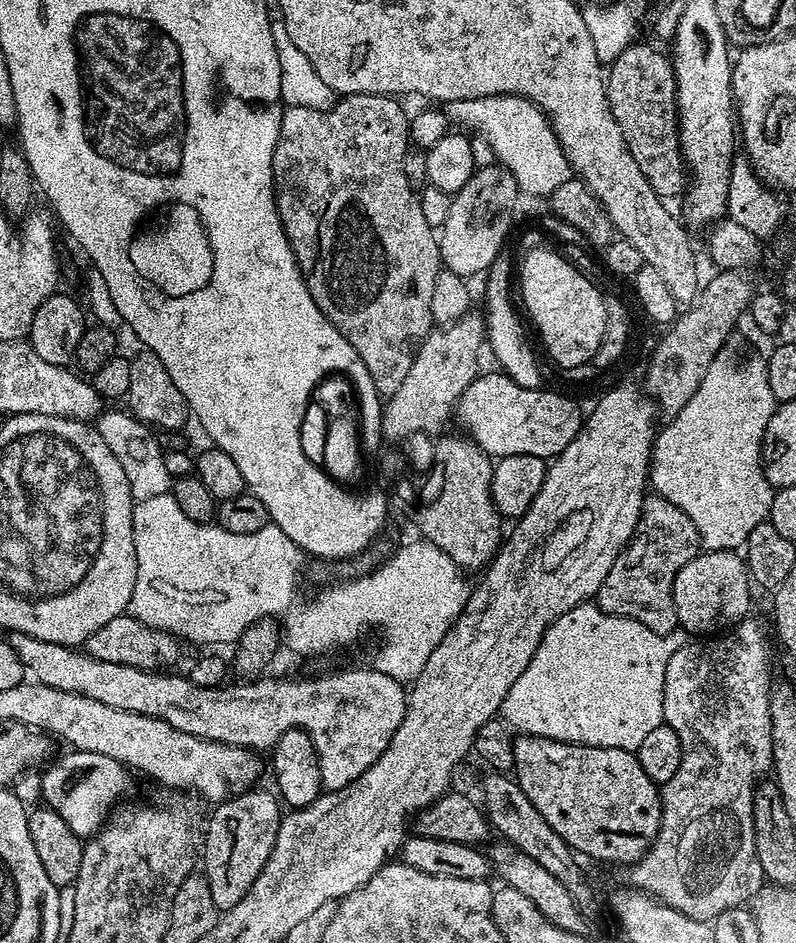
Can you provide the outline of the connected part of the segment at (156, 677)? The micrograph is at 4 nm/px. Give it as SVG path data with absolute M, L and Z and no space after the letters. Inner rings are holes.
M13 632L7 637L7 642L14 650L14 654L18 654L18 658L24 663L25 669L35 683L45 684L54 690L82 694L106 706L114 706L118 710L163 718L176 730L194 734L198 738L233 744L239 748L271 750L282 738L282 734L286 734L286 730L301 728L306 734L310 734L314 750L318 750L322 782L329 792L337 792L350 786L354 778L358 778L366 770L370 770L374 762L378 762L378 758L388 749L390 738L394 730L398 730L408 709L405 685L376 671L372 666L348 668L345 672L328 672L325 676L308 676L305 680L252 678L247 682L240 682L244 684L229 683L219 688L203 688L184 674L168 676L172 674L164 670L135 668L118 662L102 662L79 647L67 648L54 642L42 642L30 634Z

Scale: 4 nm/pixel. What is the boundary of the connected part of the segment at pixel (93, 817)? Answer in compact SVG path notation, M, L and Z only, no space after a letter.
M68 750L65 756L59 756L57 755L43 769L45 772L39 777L43 803L53 808L58 818L64 819L66 826L74 830L74 834L78 834L81 838L91 838L104 827L110 813L117 807L116 800L122 799L127 794L129 769L114 758L106 758L106 754Z

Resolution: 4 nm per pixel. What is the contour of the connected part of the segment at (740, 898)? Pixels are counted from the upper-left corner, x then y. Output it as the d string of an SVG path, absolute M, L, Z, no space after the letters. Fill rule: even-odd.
M743 619L723 634L689 639L678 650L674 650L674 654L670 654L670 662L666 666L666 682L662 687L660 710L663 723L669 724L682 742L682 762L678 766L674 778L670 778L670 782L666 782L660 788L662 818L660 819L658 834L652 839L652 845L649 846L646 855L637 864L631 865L630 868L630 872L632 872L631 887L647 892L649 896L655 896L661 904L669 904L671 908L686 914L690 918L705 922L715 921L716 916L726 910L747 905L766 884L762 862L758 862L758 850L754 850L754 794L756 793L756 785L761 783L763 777L760 775L763 772L766 774L772 772L770 694L774 687L774 679L772 680L772 652L768 649L768 636L764 633L763 626L752 619Z

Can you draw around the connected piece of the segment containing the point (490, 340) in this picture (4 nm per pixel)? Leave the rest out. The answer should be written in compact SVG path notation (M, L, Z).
M509 247L500 248L494 258L494 262L488 268L484 278L486 286L484 288L484 305L482 311L485 321L485 341L488 350L491 350L496 358L499 369L518 383L524 389L539 388L540 364L536 361L536 352L530 348L526 338L524 326L516 314L516 310L510 298L510 276L514 274L514 260L512 264L512 254Z

